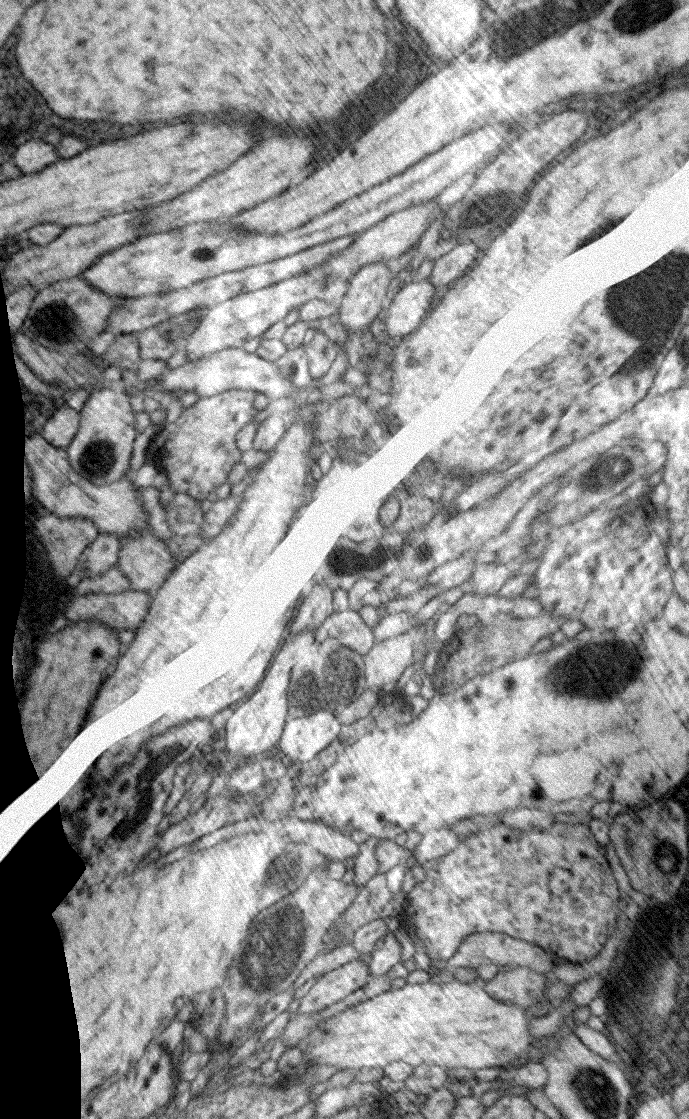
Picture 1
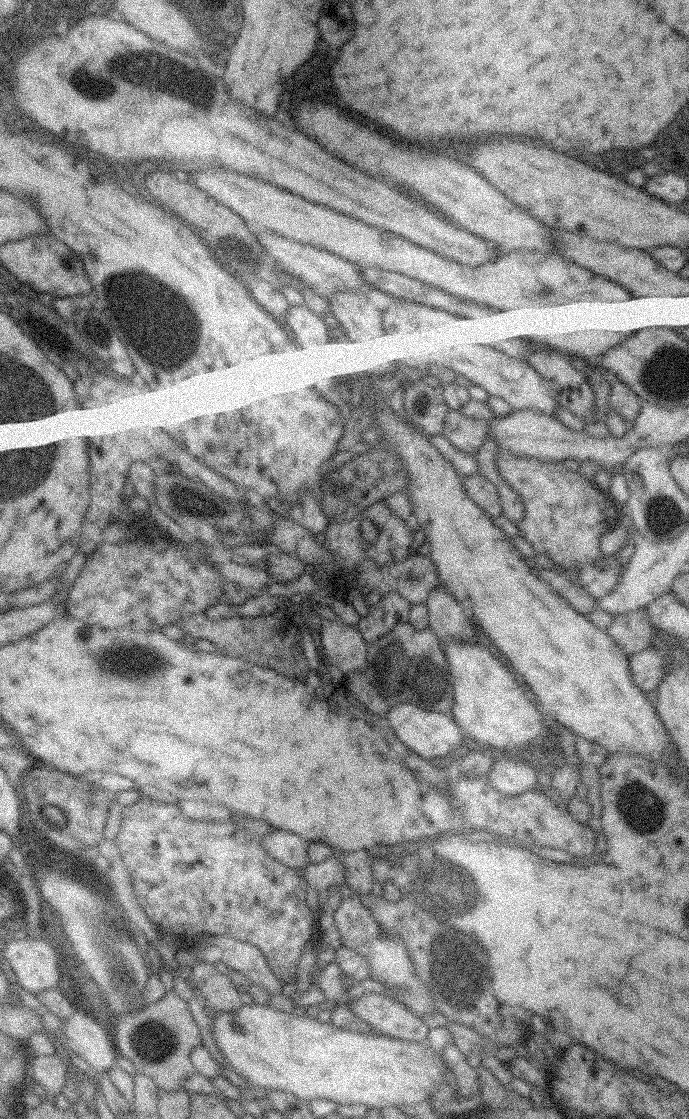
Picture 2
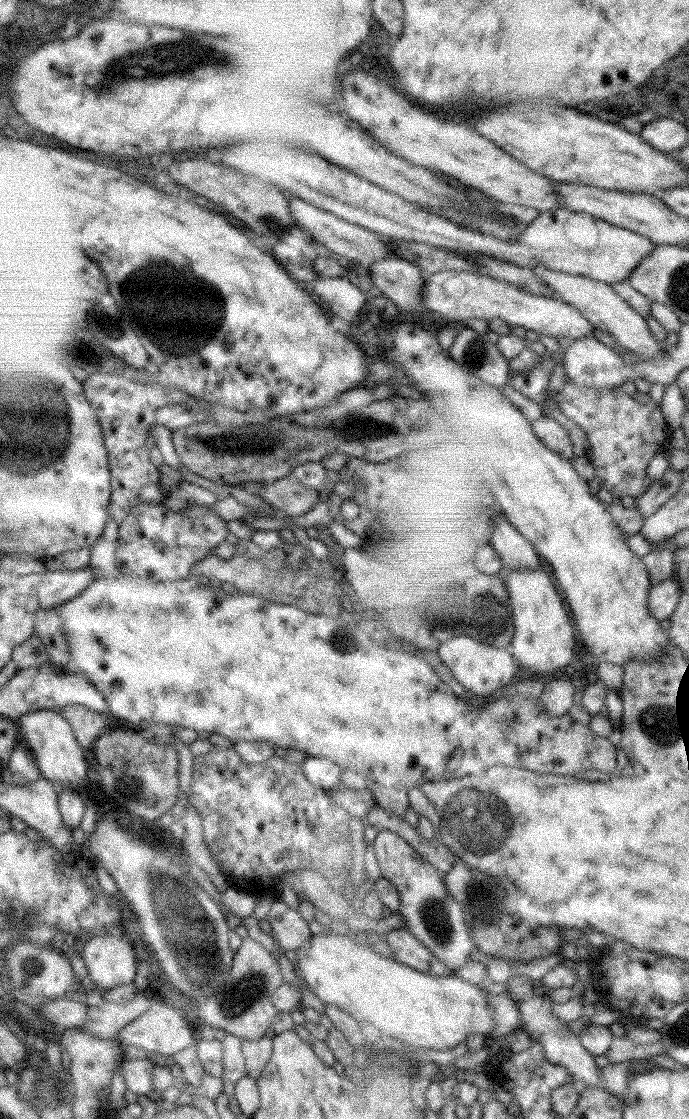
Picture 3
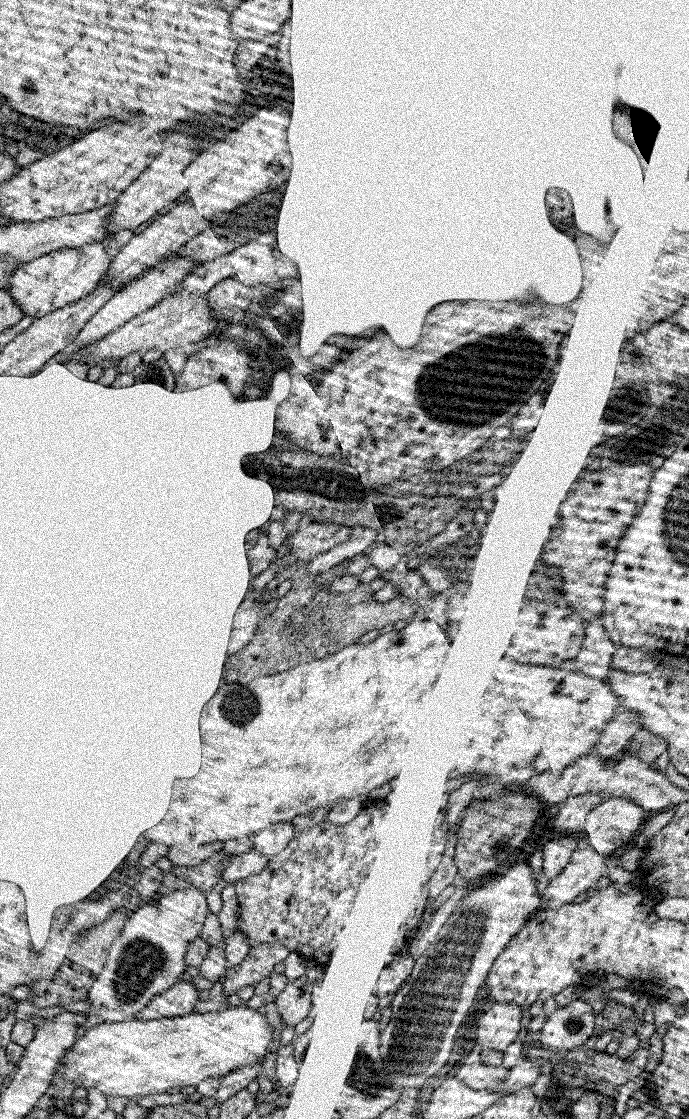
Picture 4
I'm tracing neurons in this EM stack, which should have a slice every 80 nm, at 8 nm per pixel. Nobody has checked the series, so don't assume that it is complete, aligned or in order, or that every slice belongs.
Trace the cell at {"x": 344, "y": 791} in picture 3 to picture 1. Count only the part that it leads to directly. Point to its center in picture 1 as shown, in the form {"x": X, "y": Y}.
{"x": 388, "y": 854}

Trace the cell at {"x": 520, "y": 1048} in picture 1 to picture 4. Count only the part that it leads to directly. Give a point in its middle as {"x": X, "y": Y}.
{"x": 124, "y": 1060}

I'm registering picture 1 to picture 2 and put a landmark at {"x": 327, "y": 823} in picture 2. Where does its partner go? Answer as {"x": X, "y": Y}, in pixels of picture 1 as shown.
{"x": 405, "y": 816}

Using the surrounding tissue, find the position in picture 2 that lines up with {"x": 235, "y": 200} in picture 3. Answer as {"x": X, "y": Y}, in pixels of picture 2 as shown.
{"x": 199, "y": 221}

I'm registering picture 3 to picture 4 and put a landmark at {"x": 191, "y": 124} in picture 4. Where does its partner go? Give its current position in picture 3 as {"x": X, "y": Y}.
{"x": 458, "y": 86}

